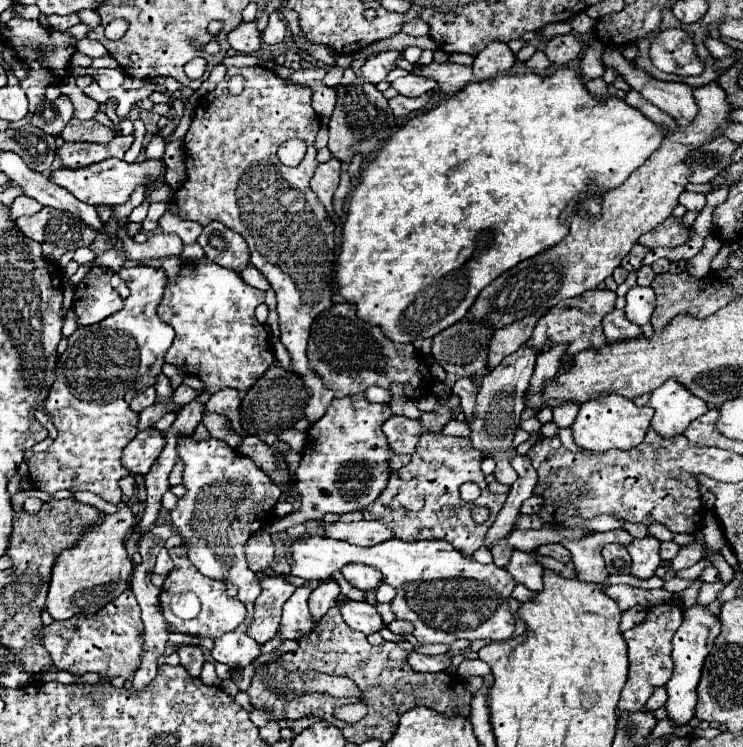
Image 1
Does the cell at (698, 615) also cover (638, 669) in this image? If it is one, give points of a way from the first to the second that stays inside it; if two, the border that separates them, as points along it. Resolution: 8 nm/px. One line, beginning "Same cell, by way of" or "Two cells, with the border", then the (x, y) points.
Two cells, with the border (665, 687), (665, 684), (669, 682), (674, 672), (674, 662), (671, 656), (672, 639), (683, 623), (684, 611)

